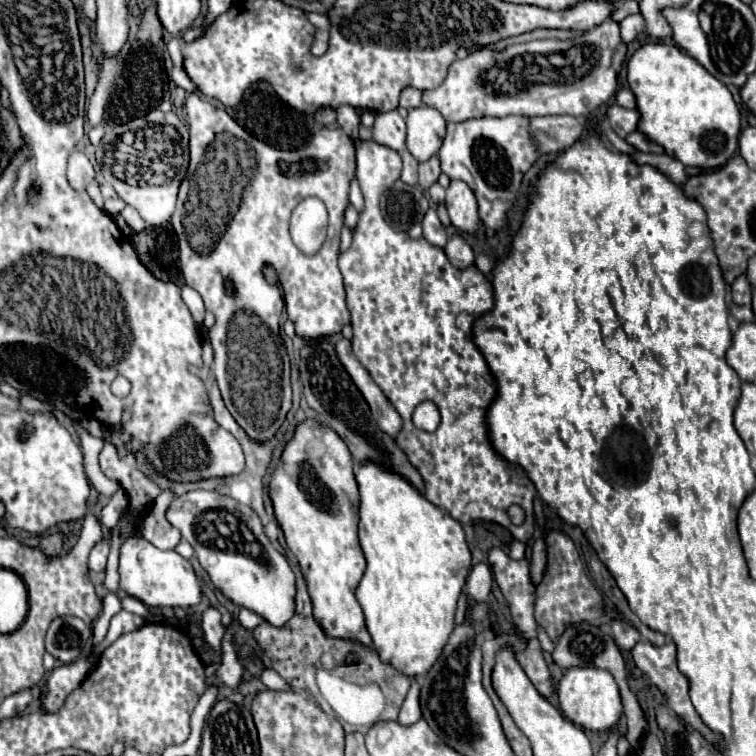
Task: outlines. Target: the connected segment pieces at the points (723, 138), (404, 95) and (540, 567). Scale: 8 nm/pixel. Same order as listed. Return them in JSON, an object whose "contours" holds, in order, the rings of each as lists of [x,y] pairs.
{"contours":[[[[645,44],[645,46],[641,46],[641,48],[629,58],[629,62],[627,62],[627,82],[629,82],[629,88],[633,90],[633,94],[635,94],[635,98],[637,98],[637,110],[641,112],[641,120],[639,120],[637,130],[643,132],[647,138],[655,140],[657,144],[661,144],[669,156],[677,158],[677,160],[683,162],[685,166],[717,168],[717,166],[723,166],[723,164],[733,156],[733,152],[737,150],[737,138],[739,138],[739,132],[741,132],[741,114],[739,114],[739,108],[737,108],[737,104],[735,104],[735,100],[733,100],[729,88],[727,88],[723,82],[719,82],[715,76],[711,76],[695,58],[691,58],[689,54],[685,54],[685,52],[679,50],[677,46],[673,46],[673,44]]],[[[405,88],[405,90],[401,92],[399,106],[407,108],[407,110],[421,106],[421,90],[417,90],[417,88]]],[[[543,537],[533,540],[533,562],[531,562],[531,580],[535,584],[541,582],[541,576],[545,572],[545,540]]]]}

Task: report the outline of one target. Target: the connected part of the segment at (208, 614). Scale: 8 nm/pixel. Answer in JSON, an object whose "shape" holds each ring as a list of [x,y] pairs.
{"shape":[[[209,606],[205,612],[203,612],[203,622],[201,622],[201,628],[205,632],[205,642],[221,652],[221,638],[223,638],[223,632],[225,632],[225,626],[221,624],[221,612],[215,608],[215,606]]]}

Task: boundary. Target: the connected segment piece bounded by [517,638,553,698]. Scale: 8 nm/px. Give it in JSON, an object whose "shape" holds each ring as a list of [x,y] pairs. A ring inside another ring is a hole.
{"shape":[[[533,638],[527,642],[525,650],[523,652],[517,652],[517,660],[521,662],[525,674],[529,676],[529,680],[535,684],[535,688],[539,692],[545,692],[545,698],[553,692],[553,682],[551,682],[551,676],[549,676],[549,670],[547,670],[547,664],[543,660],[543,654],[541,654],[541,646],[539,646],[539,640]]]}

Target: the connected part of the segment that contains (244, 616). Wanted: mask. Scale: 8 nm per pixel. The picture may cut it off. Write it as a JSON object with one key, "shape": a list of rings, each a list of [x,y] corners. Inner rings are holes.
{"shape":[[[241,608],[241,612],[239,612],[239,624],[241,624],[241,626],[245,626],[247,630],[253,630],[259,622],[261,622],[261,620],[259,620],[259,616],[257,616],[255,612],[251,612],[251,610],[247,610],[247,608]]]}

